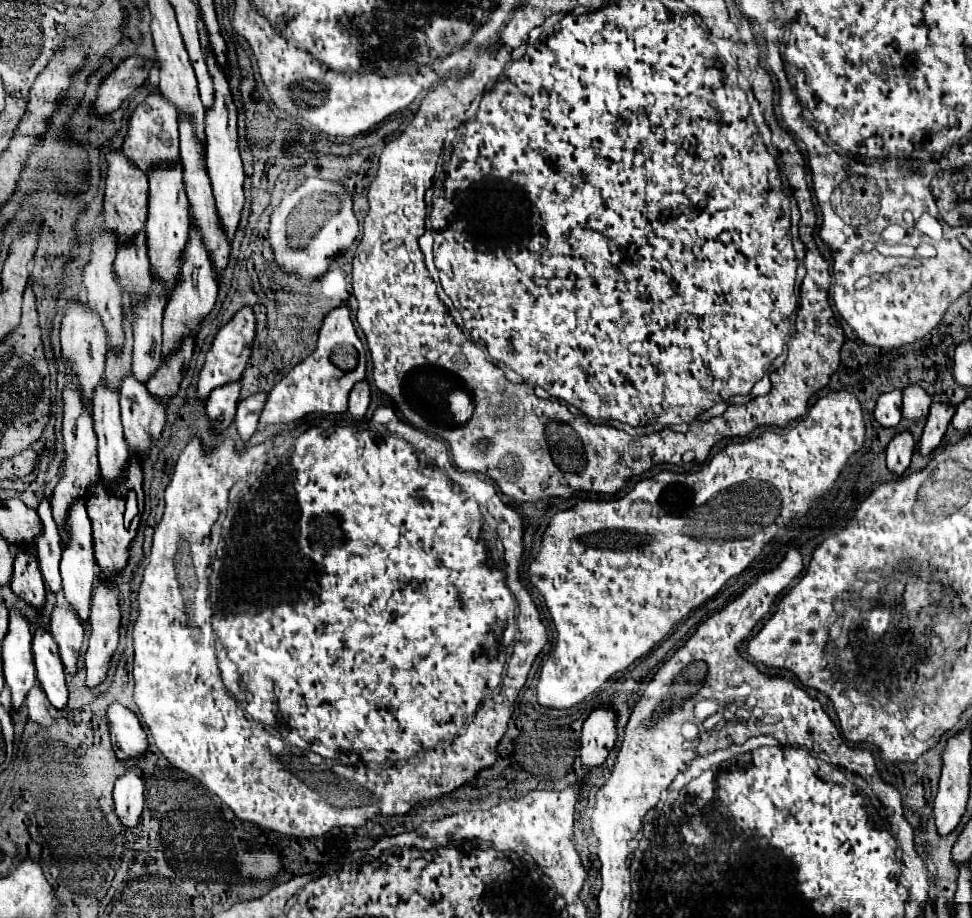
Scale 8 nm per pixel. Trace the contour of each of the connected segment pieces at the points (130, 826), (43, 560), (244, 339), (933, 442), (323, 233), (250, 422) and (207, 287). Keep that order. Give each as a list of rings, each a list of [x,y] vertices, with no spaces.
[[[128,766],[126,774],[116,780],[114,786],[114,810],[120,824],[128,832],[138,832],[142,826],[142,808],[144,808],[144,786],[136,774],[136,766]]]
[[[42,500],[36,510],[38,510],[38,516],[44,524],[44,532],[36,538],[36,556],[38,556],[40,572],[42,572],[46,586],[50,588],[50,592],[60,594],[62,592],[62,580],[60,580],[60,570],[58,570],[60,554],[62,554],[60,530],[52,518],[48,500]]]
[[[244,306],[236,312],[236,316],[218,332],[208,356],[206,356],[206,364],[200,372],[200,382],[198,382],[198,396],[204,400],[214,388],[224,386],[228,382],[234,382],[242,376],[248,358],[252,354],[252,338],[256,336],[256,314],[250,306]]]
[[[934,402],[930,406],[930,414],[926,420],[926,428],[920,440],[920,454],[928,456],[942,440],[942,436],[946,434],[946,428],[954,416],[954,406],[952,404],[942,404],[942,402]]]
[[[308,178],[292,194],[286,194],[270,218],[270,242],[276,262],[306,282],[322,276],[334,256],[352,246],[358,236],[358,220],[352,212],[352,194],[338,180]]]
[[[264,392],[240,400],[234,422],[236,422],[236,426],[238,426],[238,432],[240,432],[242,440],[248,440],[248,438],[256,432],[258,418],[260,418],[260,414],[262,414],[262,410],[264,410],[264,402],[266,402],[266,400],[268,400],[268,394],[264,394]]]
[[[192,226],[190,228],[190,240],[182,254],[182,266],[180,266],[180,282],[170,292],[168,306],[164,310],[164,342],[162,342],[162,358],[168,358],[172,350],[176,350],[176,342],[180,342],[180,334],[188,334],[192,338],[198,336],[200,322],[212,312],[214,302],[218,296],[218,284],[214,278],[214,268],[208,258],[208,252],[204,248],[204,242],[200,238],[200,232]]]

